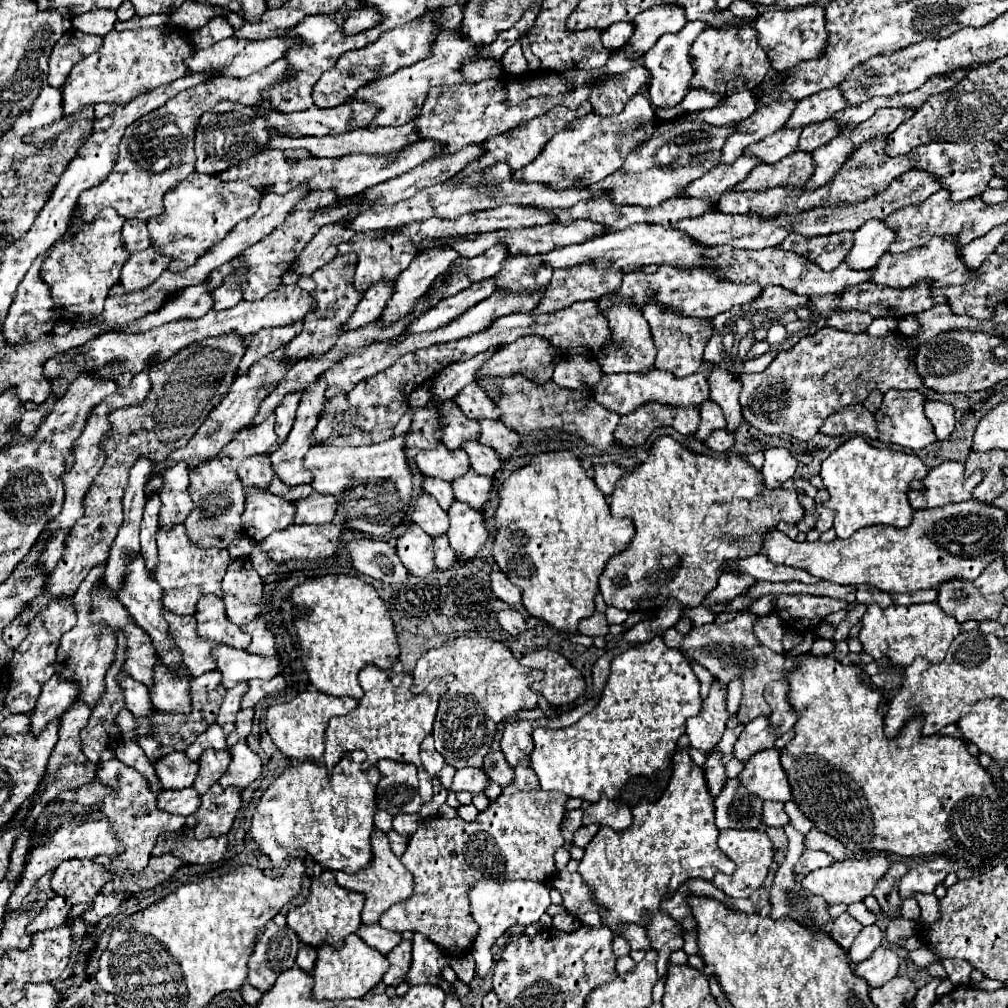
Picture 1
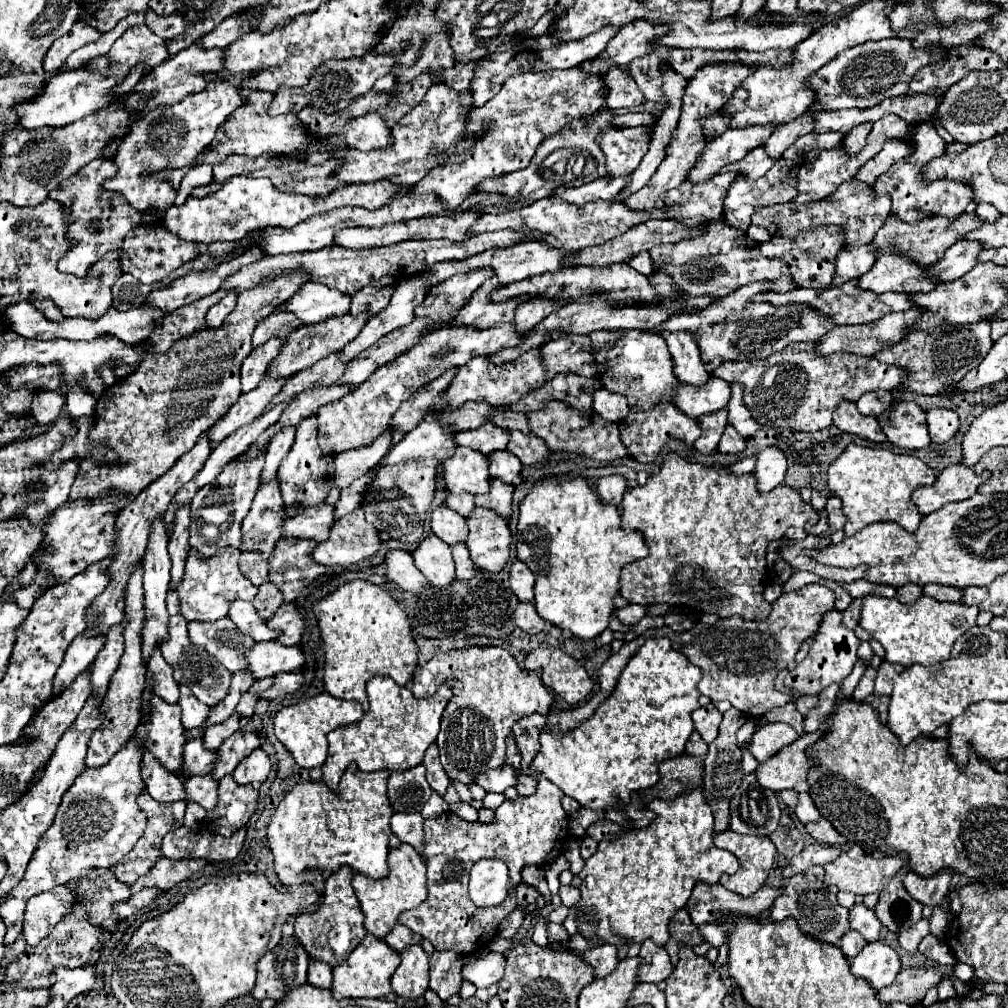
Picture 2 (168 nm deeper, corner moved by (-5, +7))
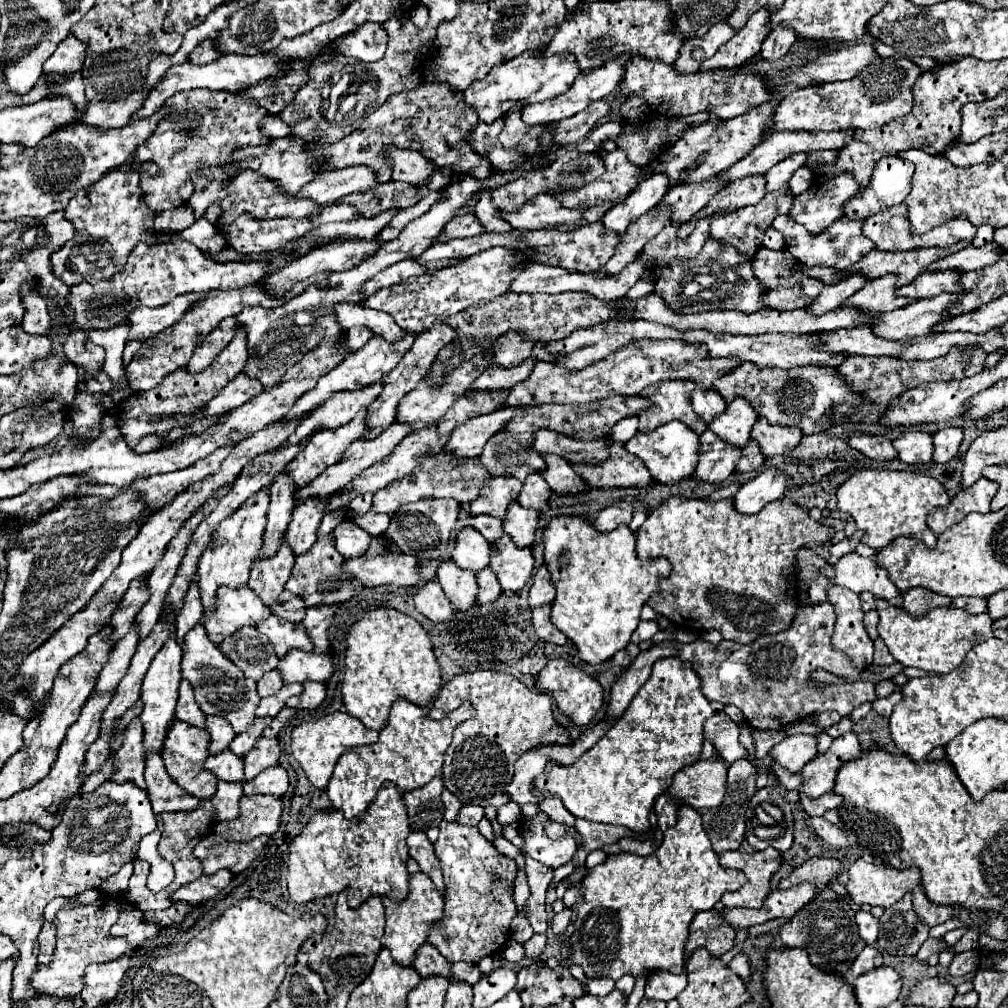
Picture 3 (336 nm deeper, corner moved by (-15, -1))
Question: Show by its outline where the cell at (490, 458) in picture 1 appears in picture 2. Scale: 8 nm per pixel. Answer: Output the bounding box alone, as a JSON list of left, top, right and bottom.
[489,452,523,486]

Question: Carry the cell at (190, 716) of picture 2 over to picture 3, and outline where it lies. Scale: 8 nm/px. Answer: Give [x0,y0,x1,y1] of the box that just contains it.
[205,714,235,754]

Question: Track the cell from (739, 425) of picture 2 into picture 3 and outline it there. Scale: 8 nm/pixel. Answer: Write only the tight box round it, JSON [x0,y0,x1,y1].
[751,416,801,456]

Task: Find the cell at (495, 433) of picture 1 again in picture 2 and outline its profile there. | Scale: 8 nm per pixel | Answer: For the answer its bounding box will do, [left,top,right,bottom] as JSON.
[507,430,551,466]

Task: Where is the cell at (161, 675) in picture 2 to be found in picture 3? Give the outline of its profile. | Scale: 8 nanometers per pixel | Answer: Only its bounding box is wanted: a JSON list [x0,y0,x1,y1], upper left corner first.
[175,680,205,728]

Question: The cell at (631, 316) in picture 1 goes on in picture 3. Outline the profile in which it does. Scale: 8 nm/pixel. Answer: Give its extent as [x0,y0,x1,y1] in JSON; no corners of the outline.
[639,380,707,434]

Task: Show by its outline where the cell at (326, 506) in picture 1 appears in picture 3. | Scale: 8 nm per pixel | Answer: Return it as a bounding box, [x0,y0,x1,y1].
[369,452,489,514]

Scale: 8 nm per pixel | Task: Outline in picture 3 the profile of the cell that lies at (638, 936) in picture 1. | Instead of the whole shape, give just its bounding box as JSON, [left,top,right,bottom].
[645,970,687,1000]

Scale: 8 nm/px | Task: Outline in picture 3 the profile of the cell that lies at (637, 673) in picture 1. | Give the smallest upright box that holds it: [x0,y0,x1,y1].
[535,656,711,832]

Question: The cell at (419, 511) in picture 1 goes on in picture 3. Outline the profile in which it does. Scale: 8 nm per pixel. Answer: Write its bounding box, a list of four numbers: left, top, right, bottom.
[453,526,489,572]

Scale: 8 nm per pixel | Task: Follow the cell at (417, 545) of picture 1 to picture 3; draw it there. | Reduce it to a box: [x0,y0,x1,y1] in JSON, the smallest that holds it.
[435,558,477,610]

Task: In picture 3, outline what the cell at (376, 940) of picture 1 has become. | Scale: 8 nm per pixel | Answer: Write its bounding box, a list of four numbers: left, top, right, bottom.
[413,944,451,978]

